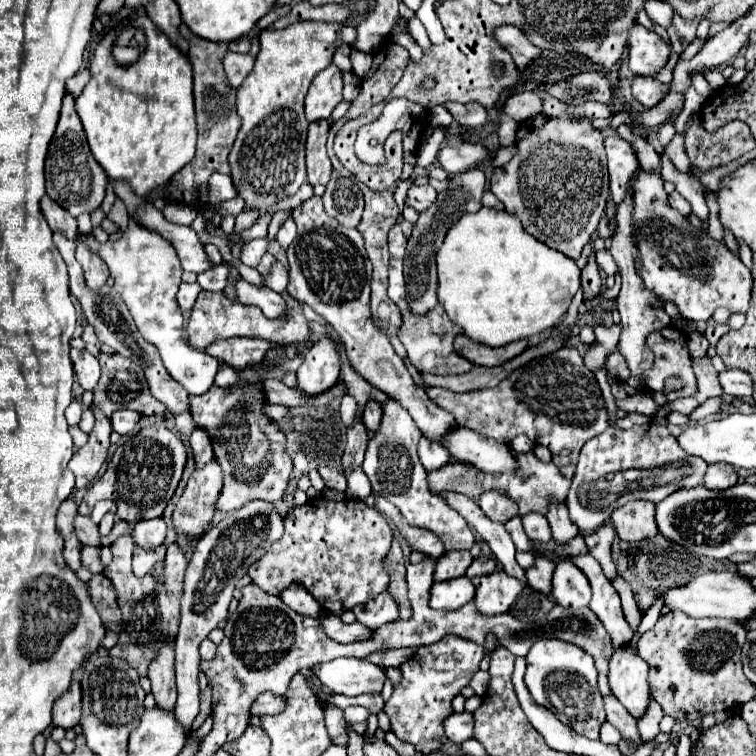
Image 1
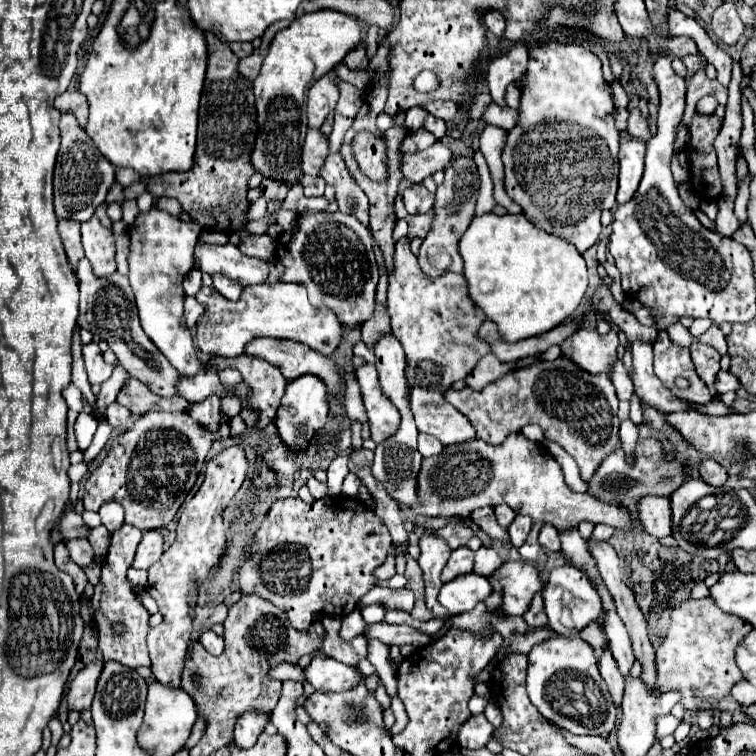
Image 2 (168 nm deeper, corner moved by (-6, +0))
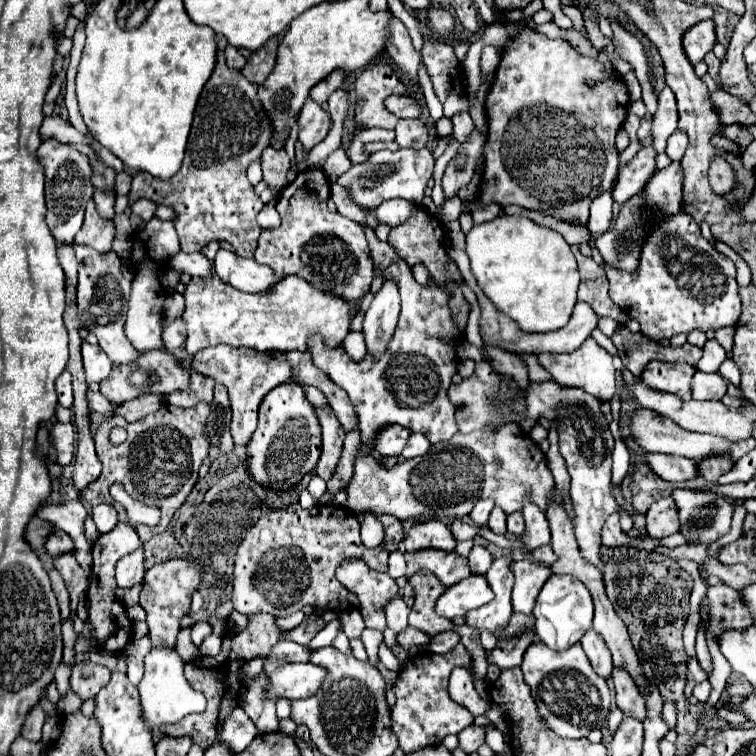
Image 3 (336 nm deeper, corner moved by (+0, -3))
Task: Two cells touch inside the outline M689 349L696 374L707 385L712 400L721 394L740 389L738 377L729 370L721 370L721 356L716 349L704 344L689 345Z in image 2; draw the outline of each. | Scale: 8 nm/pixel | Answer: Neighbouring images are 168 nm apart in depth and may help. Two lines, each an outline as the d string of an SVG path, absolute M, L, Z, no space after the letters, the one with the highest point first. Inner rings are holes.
M695 344L689 345L691 359L694 362L696 374L707 385L712 400L717 398L718 393L715 392L715 378L718 372L721 371L720 361L721 356L716 349L710 345Z
M721 370L715 378L715 392L718 393L718 396L727 392L738 391L740 385L738 377L731 374L729 370Z

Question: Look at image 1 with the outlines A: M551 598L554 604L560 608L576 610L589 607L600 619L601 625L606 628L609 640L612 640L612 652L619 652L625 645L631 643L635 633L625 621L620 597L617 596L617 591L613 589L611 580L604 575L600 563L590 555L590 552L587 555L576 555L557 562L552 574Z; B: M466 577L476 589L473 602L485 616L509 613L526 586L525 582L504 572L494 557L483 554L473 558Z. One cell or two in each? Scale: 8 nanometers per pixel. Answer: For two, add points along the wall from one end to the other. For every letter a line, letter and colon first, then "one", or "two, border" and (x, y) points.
A: two, border (569, 558), (588, 581), (590, 589), (589, 606)
B: two, border (499, 566), (492, 572), (474, 576), (471, 579)

